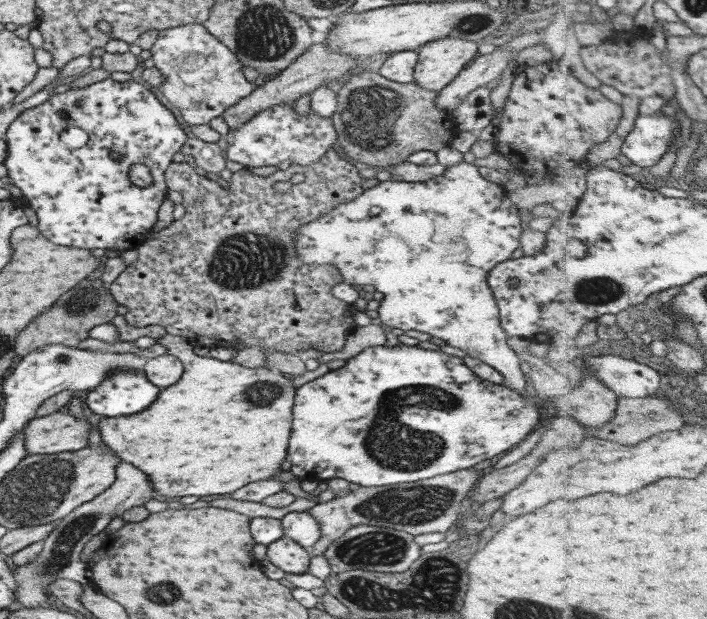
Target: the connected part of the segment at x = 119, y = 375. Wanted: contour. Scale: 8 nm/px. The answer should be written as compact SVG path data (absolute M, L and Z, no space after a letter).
M116 369L83 397L94 414L117 417L148 408L160 391L161 388L152 384L144 371Z

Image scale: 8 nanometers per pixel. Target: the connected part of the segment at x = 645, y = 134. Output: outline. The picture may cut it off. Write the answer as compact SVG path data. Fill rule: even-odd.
M662 112L656 115L641 114L636 118L634 130L625 139L622 152L635 164L643 167L656 166L674 146L674 140L678 140L678 146L683 143L681 126L674 116L664 115Z

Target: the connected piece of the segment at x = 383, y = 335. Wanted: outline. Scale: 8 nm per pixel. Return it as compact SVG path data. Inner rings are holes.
M370 323L367 326L357 326L346 340L342 350L326 355L321 355L318 362L323 363L328 357L348 360L360 354L365 348L383 346L387 341L387 333L383 325Z

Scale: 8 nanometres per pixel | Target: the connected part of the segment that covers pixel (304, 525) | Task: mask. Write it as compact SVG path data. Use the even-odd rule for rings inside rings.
M309 510L287 513L281 518L281 525L283 536L294 540L309 553L321 536L320 525Z

